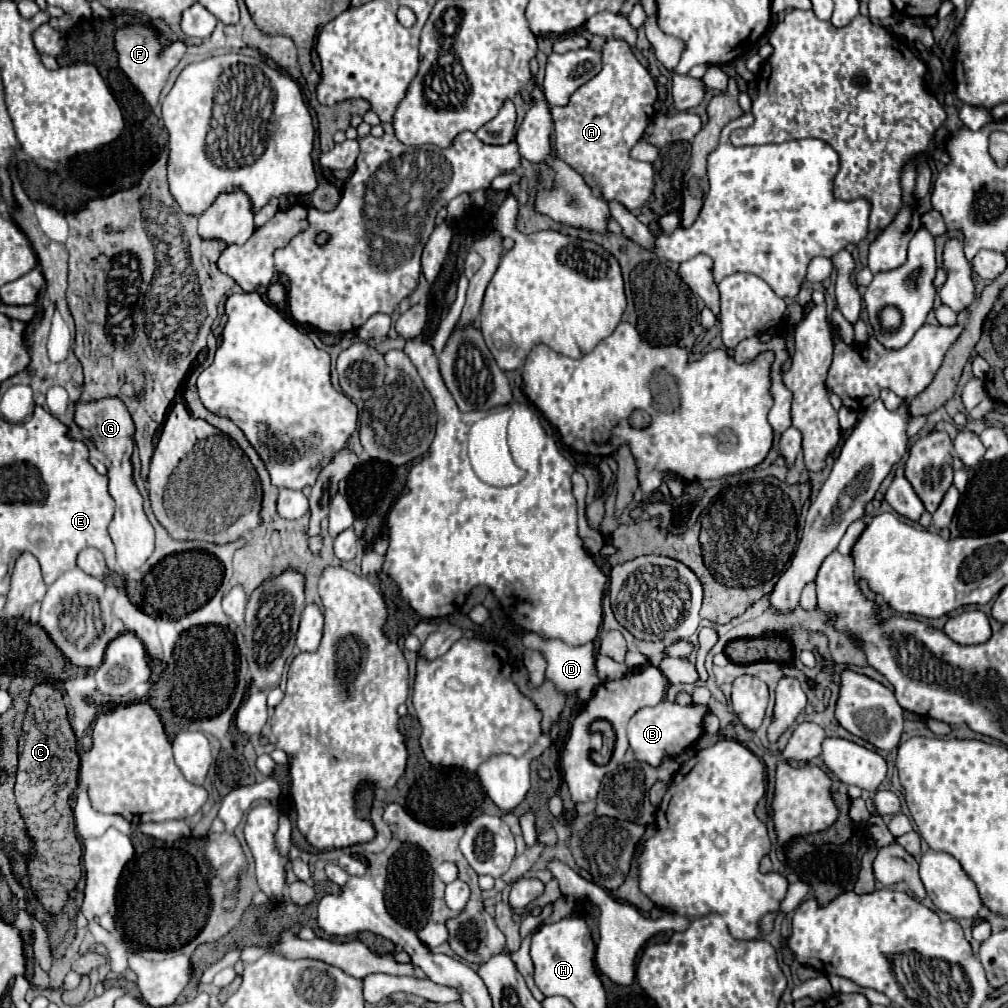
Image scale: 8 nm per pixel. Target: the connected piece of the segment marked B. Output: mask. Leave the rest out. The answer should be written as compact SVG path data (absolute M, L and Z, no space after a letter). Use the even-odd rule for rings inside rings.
M661 701L655 707L645 707L637 711L629 725L627 725L627 737L629 745L635 751L635 757L639 761L647 761L651 765L659 765L665 757L677 757L681 755L691 743L695 743L701 733L703 733L703 715L705 707L703 705L677 705L669 701Z

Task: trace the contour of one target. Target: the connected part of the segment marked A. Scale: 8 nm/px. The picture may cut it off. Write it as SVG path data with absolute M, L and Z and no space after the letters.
M609 39L603 47L603 69L597 77L581 85L563 107L551 107L555 137L557 137L557 153L559 157L571 165L583 179L603 195L603 199L617 199L629 211L643 207L653 189L653 165L641 163L629 157L631 147L641 139L647 123L653 117L653 101L657 99L655 81L649 71L637 61L631 47L623 39Z

